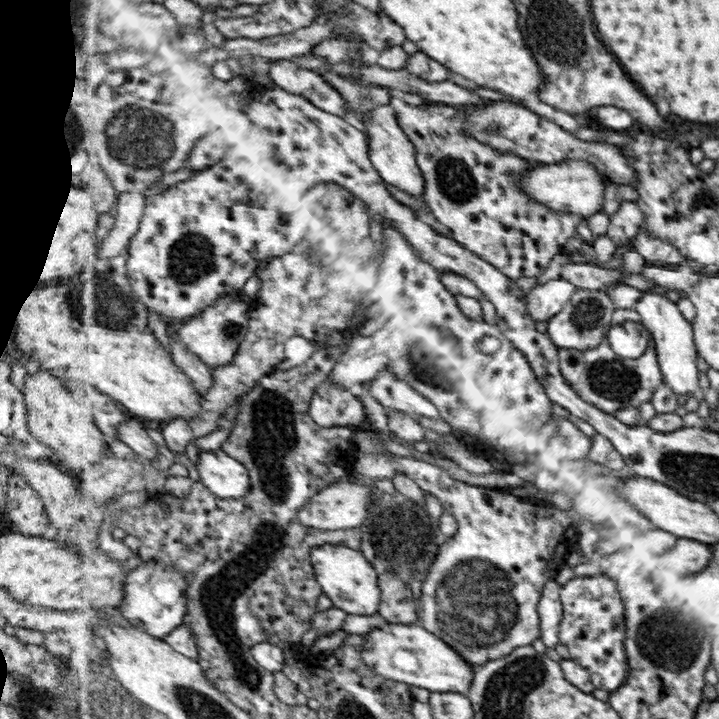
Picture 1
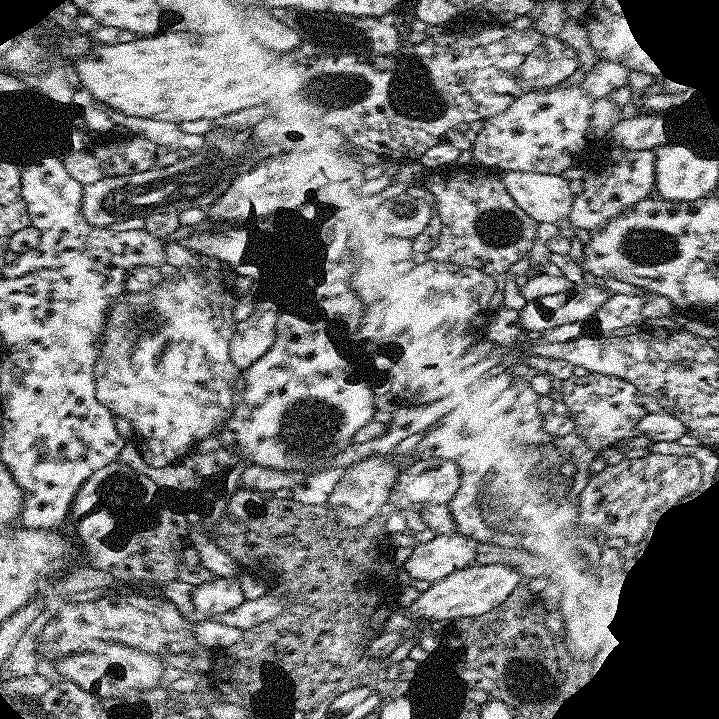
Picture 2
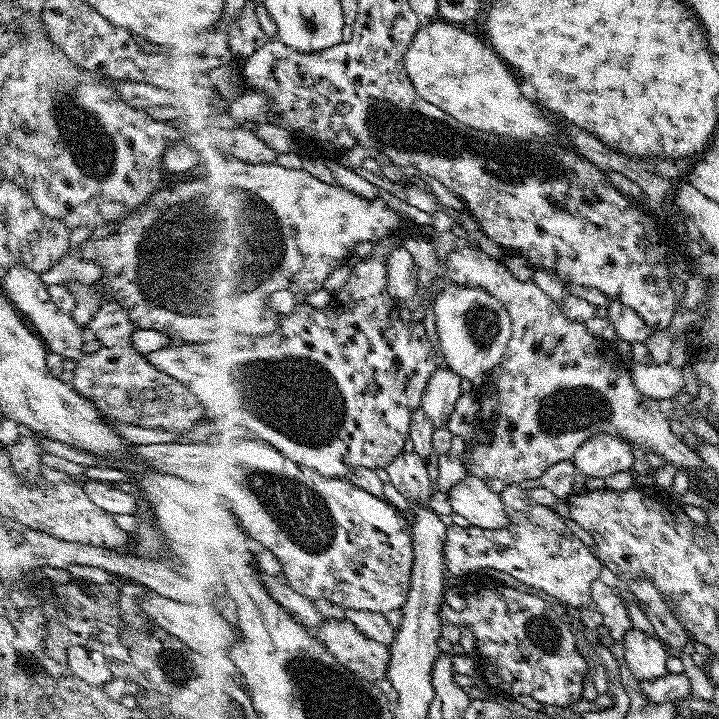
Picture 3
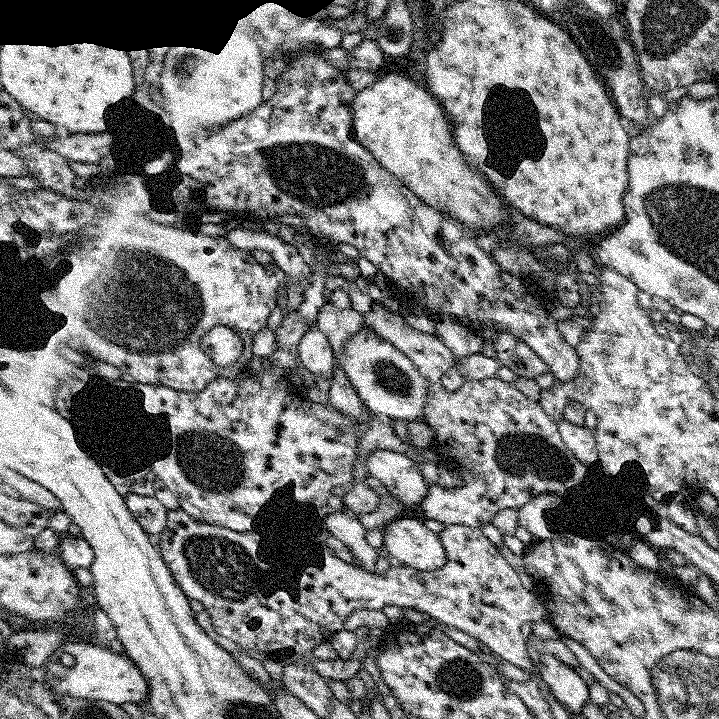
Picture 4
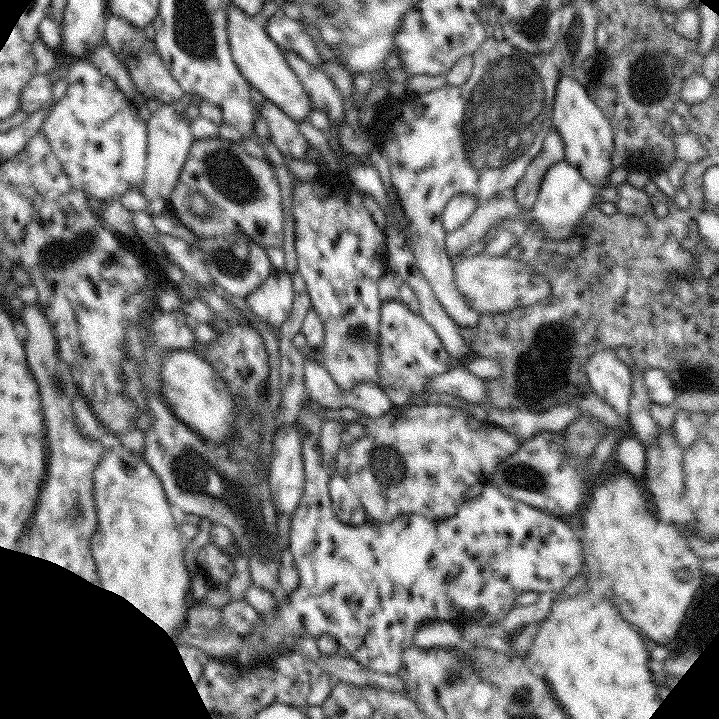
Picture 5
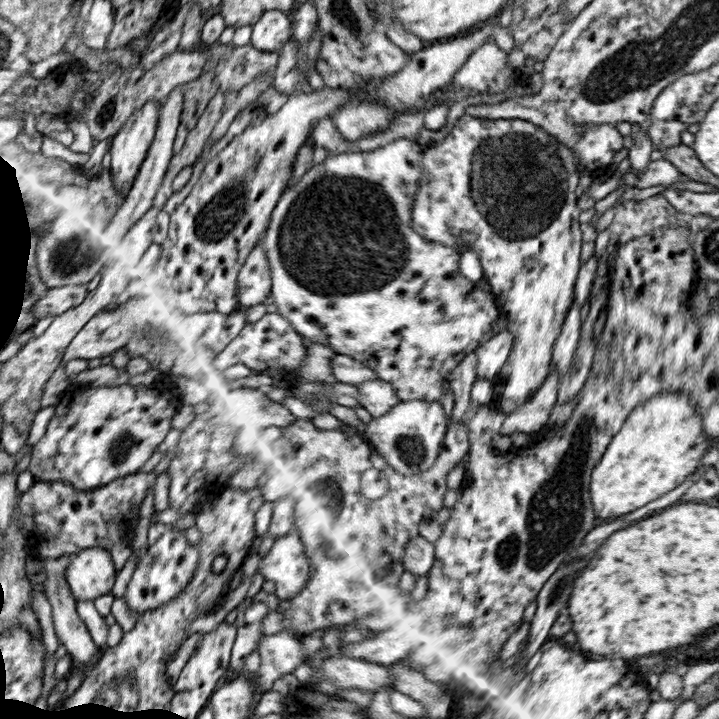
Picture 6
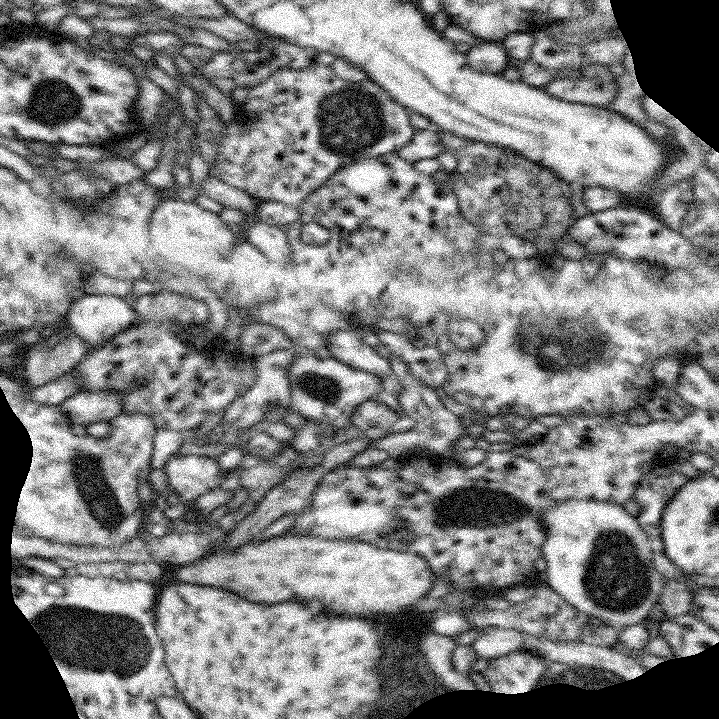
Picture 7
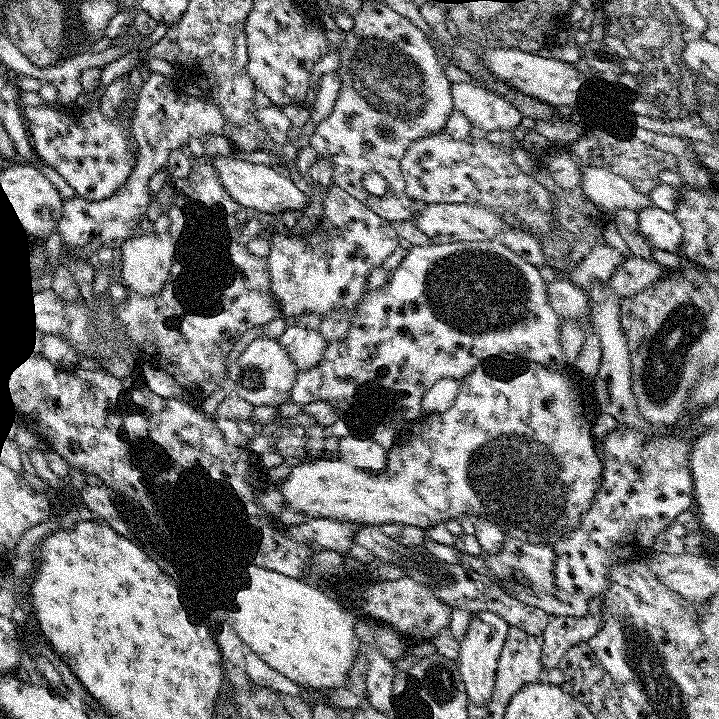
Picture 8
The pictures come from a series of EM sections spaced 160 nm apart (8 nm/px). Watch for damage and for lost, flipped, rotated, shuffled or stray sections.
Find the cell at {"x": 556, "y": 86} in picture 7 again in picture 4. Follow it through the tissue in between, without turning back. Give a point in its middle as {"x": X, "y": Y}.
{"x": 32, "y": 491}

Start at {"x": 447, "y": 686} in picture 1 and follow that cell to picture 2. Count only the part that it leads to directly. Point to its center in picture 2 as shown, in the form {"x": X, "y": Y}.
{"x": 474, "y": 590}

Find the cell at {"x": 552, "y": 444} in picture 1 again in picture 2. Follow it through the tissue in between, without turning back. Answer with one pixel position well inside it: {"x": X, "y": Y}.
{"x": 539, "y": 286}

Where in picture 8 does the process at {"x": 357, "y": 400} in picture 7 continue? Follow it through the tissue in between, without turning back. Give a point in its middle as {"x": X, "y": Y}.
{"x": 261, "y": 375}

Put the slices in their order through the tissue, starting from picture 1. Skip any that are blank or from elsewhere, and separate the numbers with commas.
1, 5, 2, 8, 6, 3, 4, 7

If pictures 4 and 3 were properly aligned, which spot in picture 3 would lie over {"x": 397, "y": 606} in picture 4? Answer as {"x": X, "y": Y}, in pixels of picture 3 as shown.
{"x": 471, "y": 568}

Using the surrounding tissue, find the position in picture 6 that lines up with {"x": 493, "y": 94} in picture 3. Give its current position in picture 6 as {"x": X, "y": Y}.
{"x": 621, "y": 499}

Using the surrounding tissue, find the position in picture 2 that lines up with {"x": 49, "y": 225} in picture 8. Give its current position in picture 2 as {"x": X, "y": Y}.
{"x": 656, "y": 155}

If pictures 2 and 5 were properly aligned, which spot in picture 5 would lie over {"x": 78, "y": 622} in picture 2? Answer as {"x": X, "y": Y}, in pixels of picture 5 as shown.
{"x": 680, "y": 499}

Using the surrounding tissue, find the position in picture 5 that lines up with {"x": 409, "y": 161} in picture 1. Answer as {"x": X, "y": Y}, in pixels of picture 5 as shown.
{"x": 272, "y": 496}

